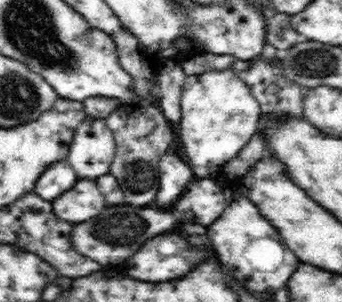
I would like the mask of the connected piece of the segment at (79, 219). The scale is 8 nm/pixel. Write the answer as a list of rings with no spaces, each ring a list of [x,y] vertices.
[[[93,179],[79,181],[69,193],[59,197],[53,207],[57,217],[69,223],[87,223],[99,217],[105,207],[109,207],[105,195]]]

